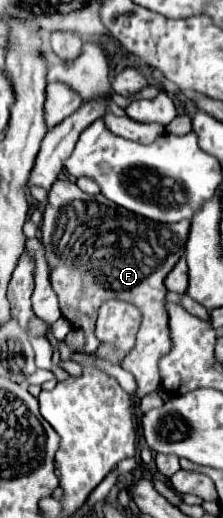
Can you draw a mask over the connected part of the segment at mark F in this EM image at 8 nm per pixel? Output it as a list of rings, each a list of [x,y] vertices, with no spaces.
[[[57,179],[51,185],[47,195],[47,205],[45,205],[43,223],[41,223],[41,237],[43,237],[41,243],[45,247],[45,259],[49,265],[49,281],[53,291],[59,297],[63,319],[67,319],[73,328],[83,329],[85,333],[85,346],[81,353],[94,353],[100,345],[100,341],[95,336],[95,323],[97,311],[107,299],[117,297],[119,301],[127,301],[139,307],[141,311],[143,319],[137,333],[137,343],[121,361],[121,367],[129,371],[137,381],[137,391],[135,391],[137,397],[153,393],[161,383],[157,361],[161,353],[169,351],[169,325],[167,325],[167,309],[165,309],[167,289],[163,281],[169,275],[169,271],[177,265],[181,255],[185,253],[189,227],[191,227],[191,221],[163,225],[163,223],[155,223],[145,217],[139,217],[135,213],[129,213],[127,209],[113,205],[103,195],[83,193],[69,179]]]

